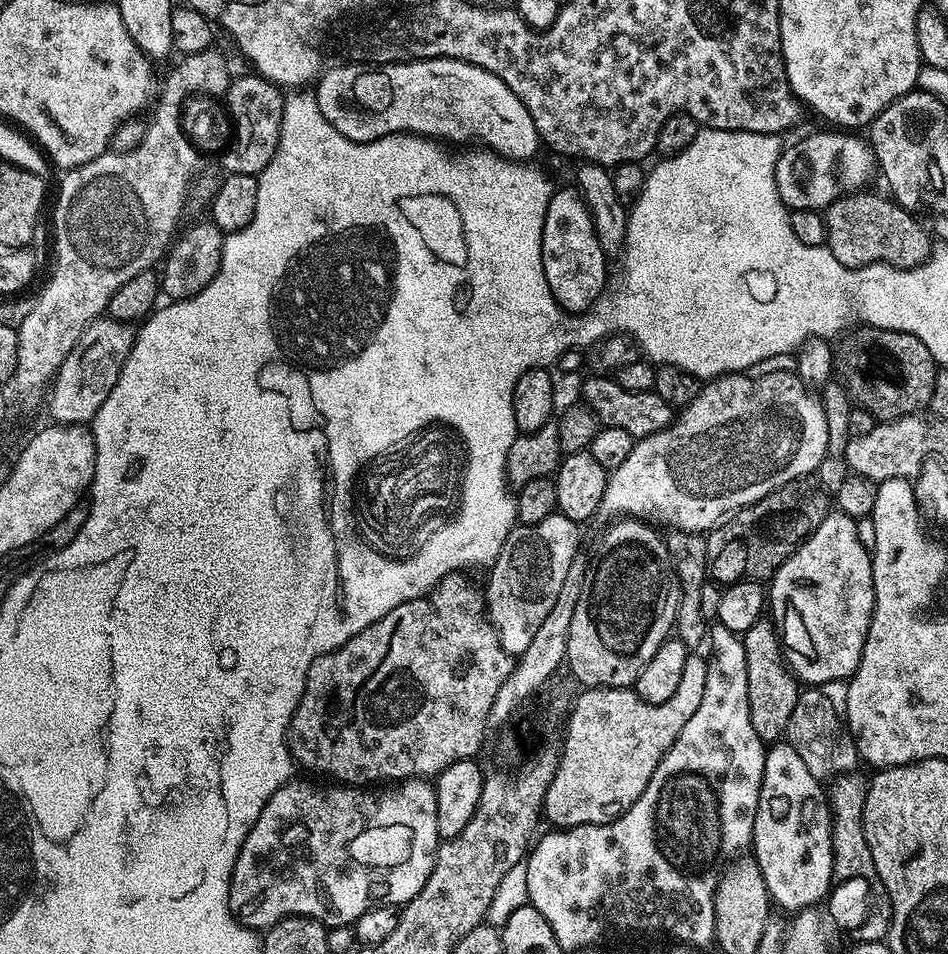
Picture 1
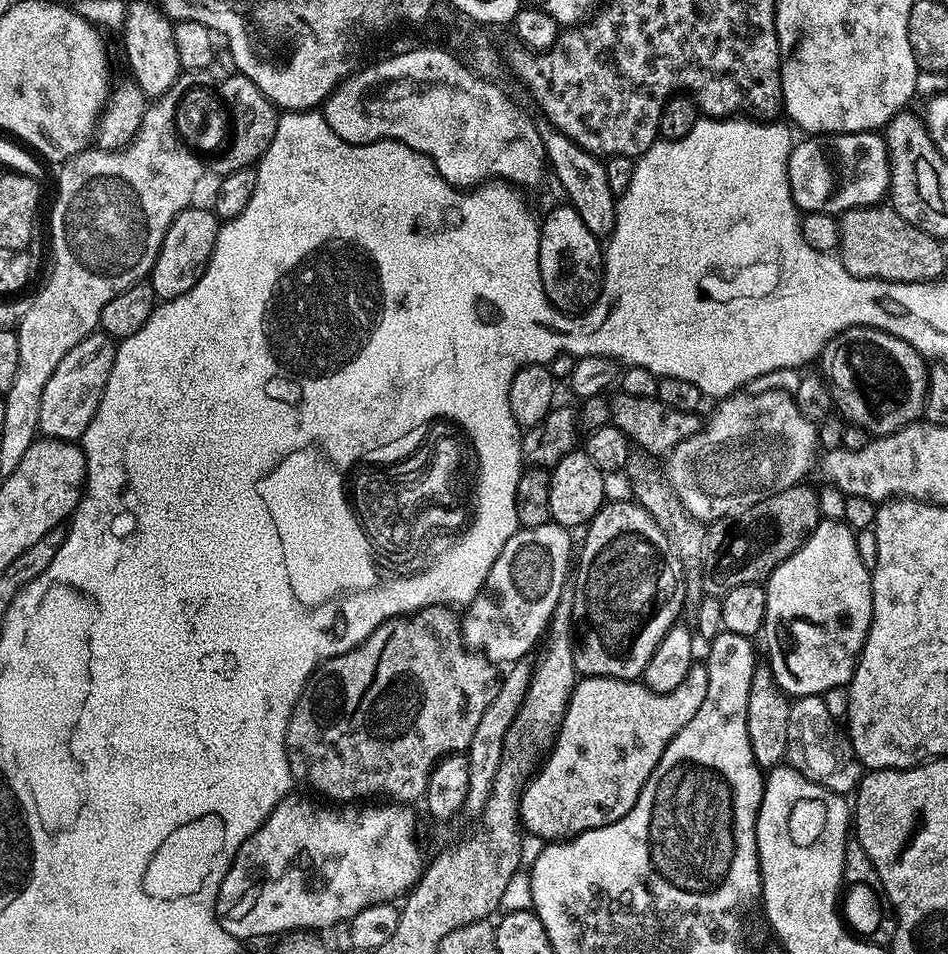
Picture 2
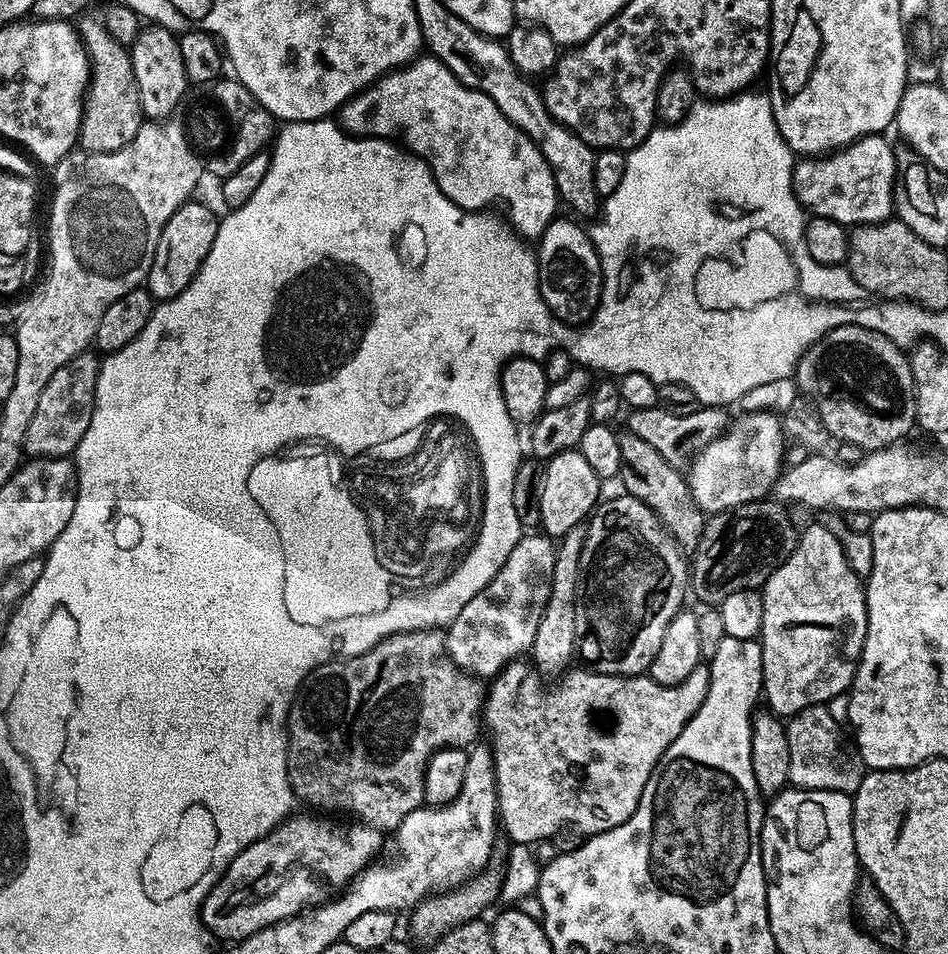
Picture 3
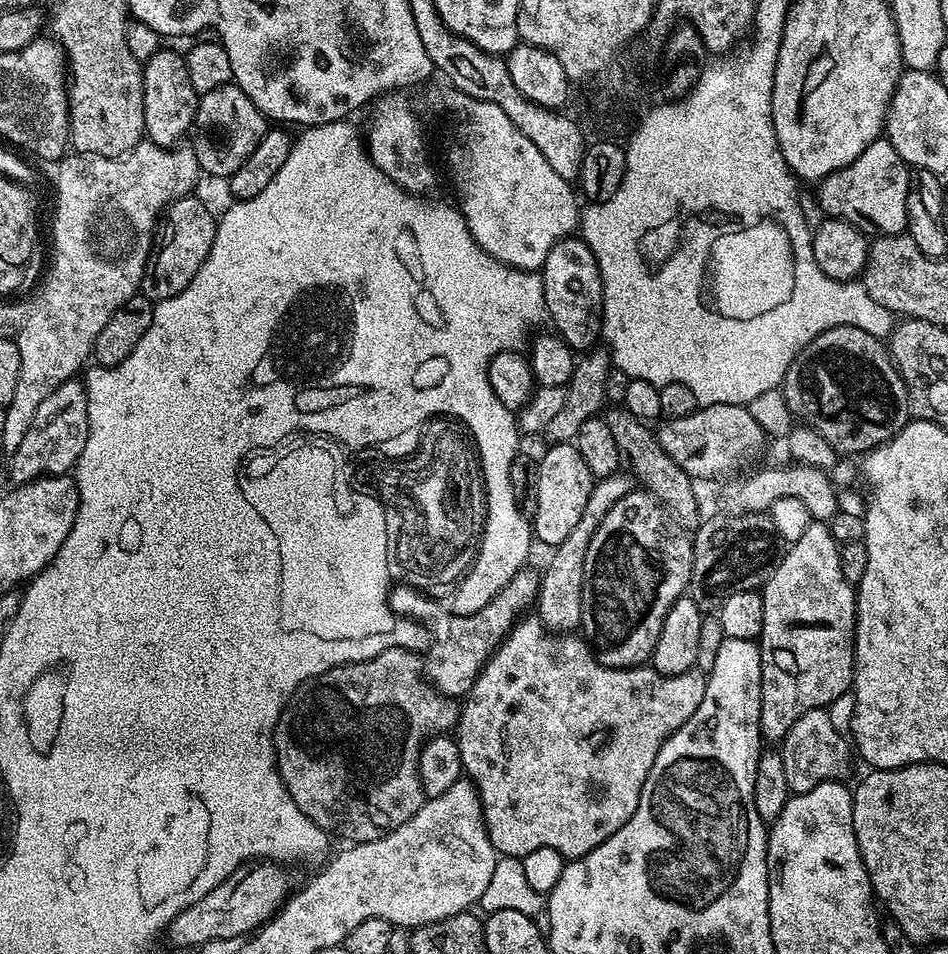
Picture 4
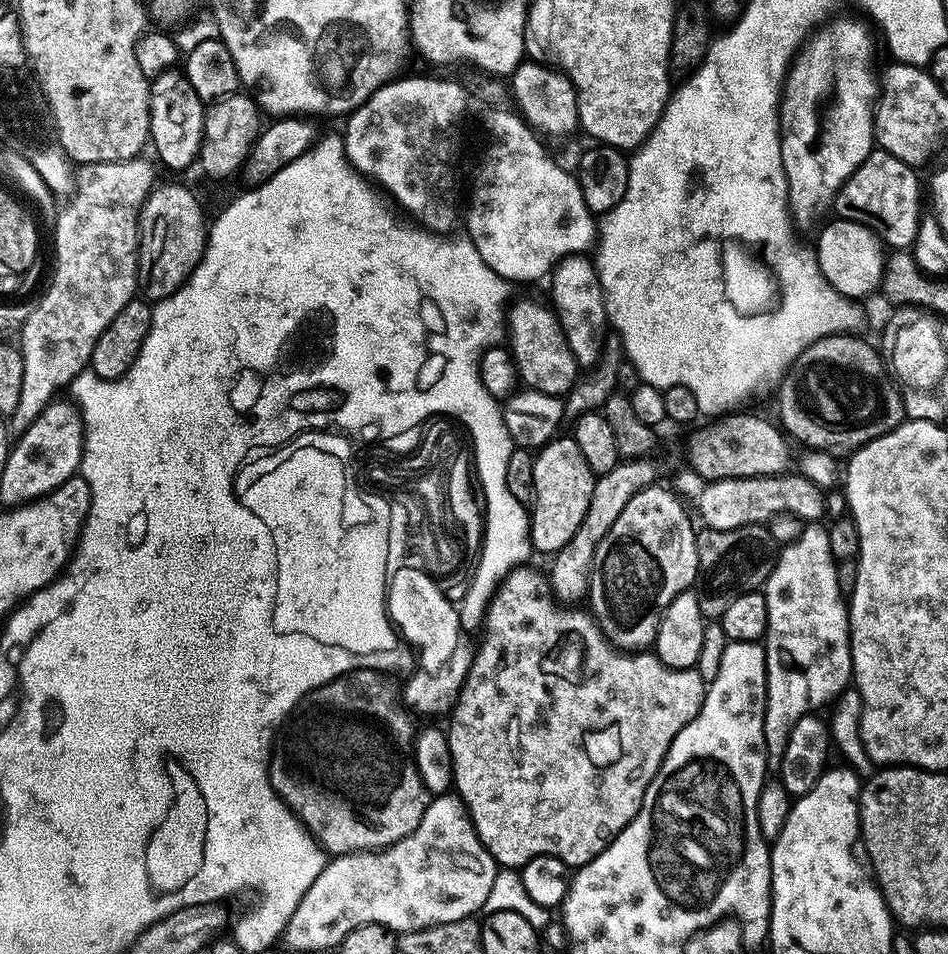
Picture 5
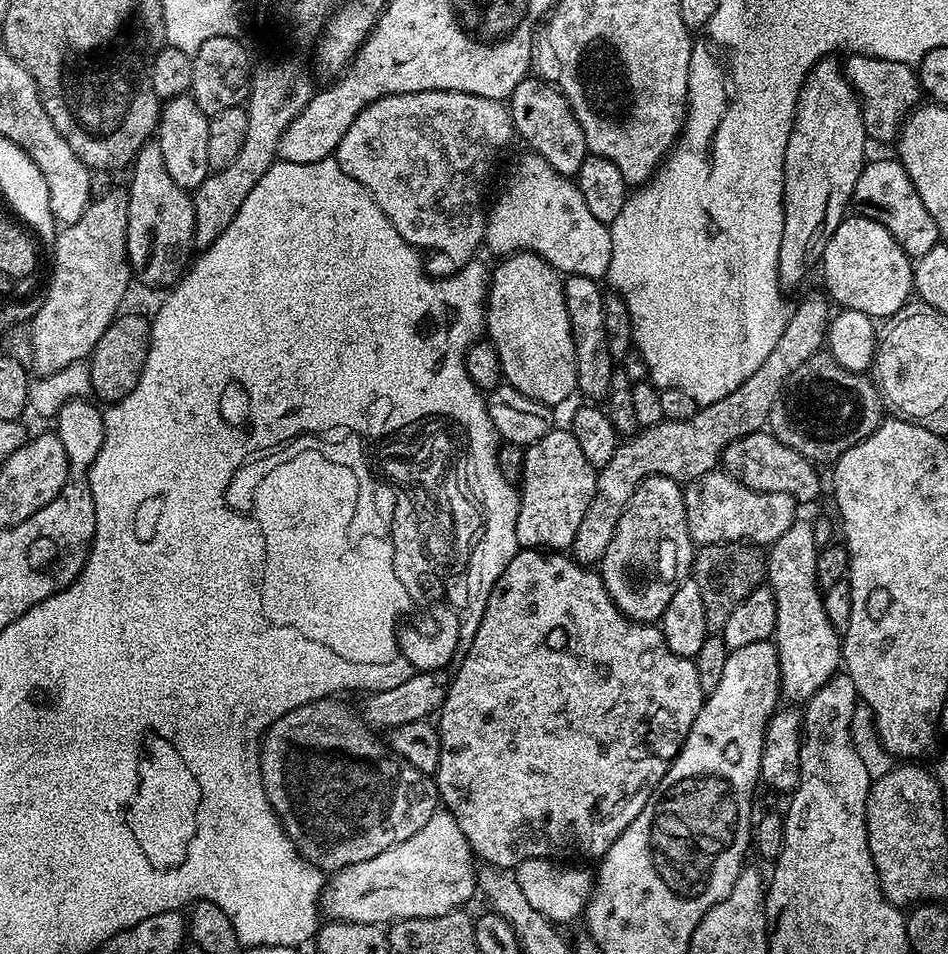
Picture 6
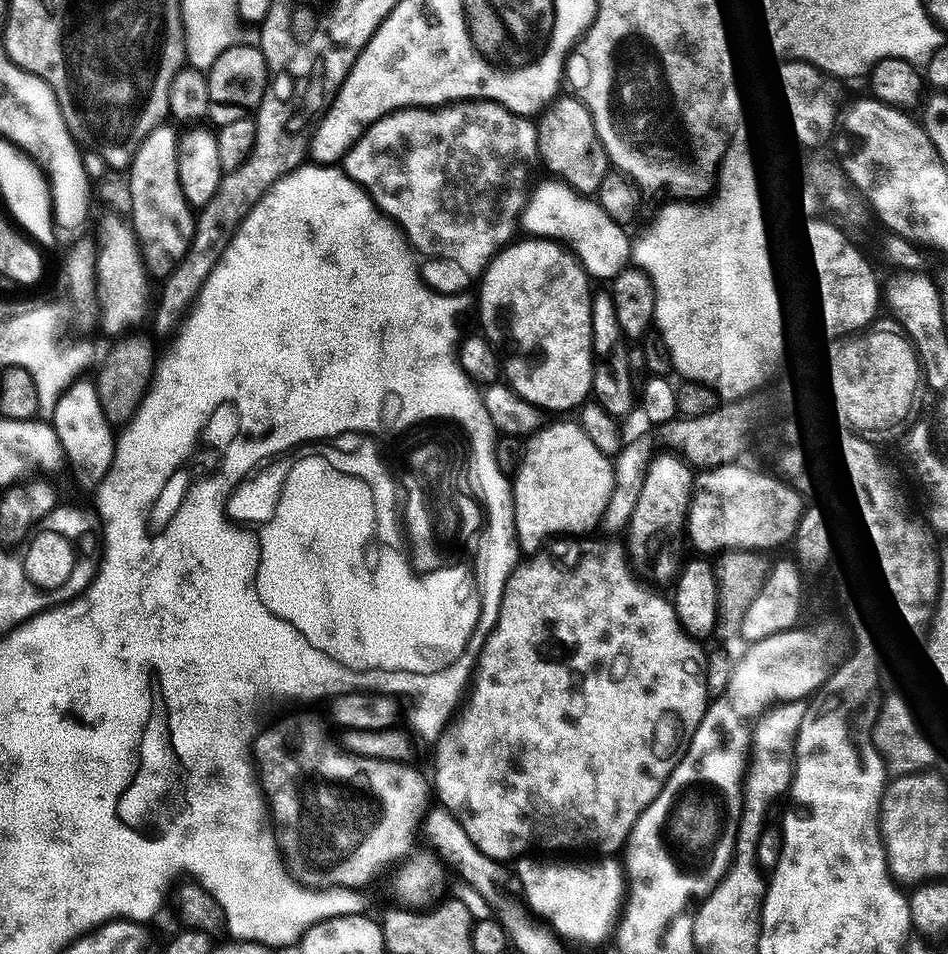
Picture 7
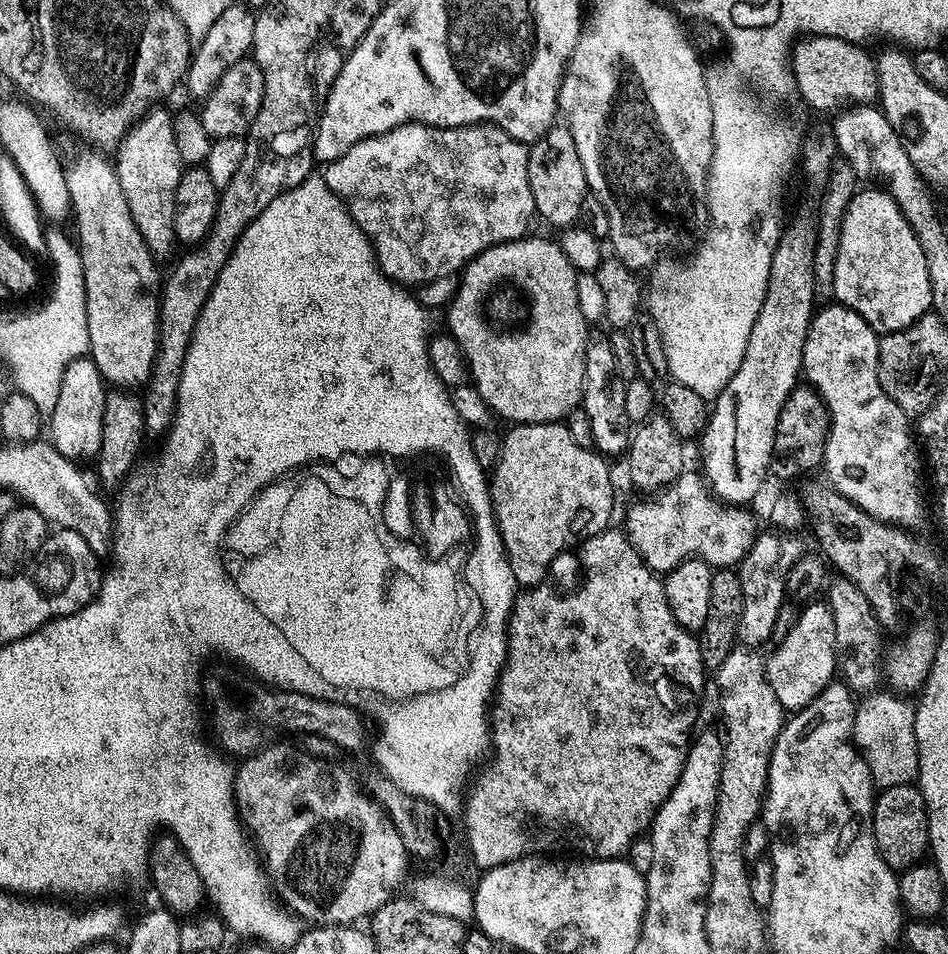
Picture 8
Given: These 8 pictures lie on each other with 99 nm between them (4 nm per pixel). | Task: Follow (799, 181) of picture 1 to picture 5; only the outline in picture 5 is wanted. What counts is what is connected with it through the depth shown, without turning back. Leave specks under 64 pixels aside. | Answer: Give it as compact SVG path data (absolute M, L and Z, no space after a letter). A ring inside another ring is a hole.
M874 148L840 188L836 195L835 213L841 219L867 225L891 249L909 249L917 238L922 219L920 184L915 172L913 165L902 162L884 149Z

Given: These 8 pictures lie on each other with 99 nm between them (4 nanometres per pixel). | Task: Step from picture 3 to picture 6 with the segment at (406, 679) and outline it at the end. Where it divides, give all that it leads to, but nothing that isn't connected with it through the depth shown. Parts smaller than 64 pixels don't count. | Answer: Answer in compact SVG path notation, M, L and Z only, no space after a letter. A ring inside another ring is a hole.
M340 698L312 700L309 704L302 705L301 708L290 710L285 716L278 718L278 722L271 724L264 733L260 746L260 773L262 774L262 786L266 790L266 798L271 802L272 809L279 816L280 823L283 824L294 847L300 851L300 855L325 874L335 874L341 868L348 868L358 862L366 862L368 858L382 854L382 850L390 850L390 846L398 842L406 842L406 838L418 834L418 830L422 830L422 826L426 826L426 822L430 822L430 818L438 810L435 779L414 770L414 766L400 759L383 739L376 740L375 735L377 736L377 733L361 719L357 709L355 712L350 705L343 704Z

